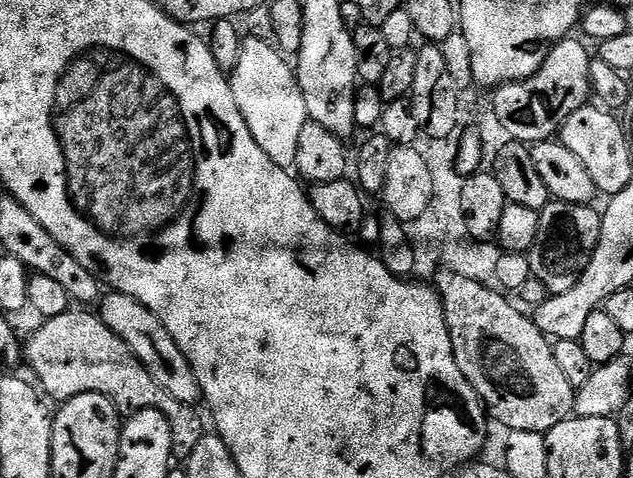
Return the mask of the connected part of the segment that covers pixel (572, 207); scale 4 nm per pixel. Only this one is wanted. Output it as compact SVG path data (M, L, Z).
M552 200L540 211L536 240L528 257L532 277L540 280L540 284L548 288L550 295L576 288L580 276L584 276L592 252L596 252L602 227L601 213L597 209L594 211L594 208L590 204L568 204Z

